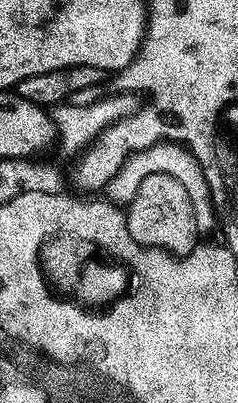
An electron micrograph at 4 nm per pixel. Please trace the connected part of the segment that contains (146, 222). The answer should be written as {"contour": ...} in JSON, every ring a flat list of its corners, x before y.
{"contour":[[164,173,144,176,136,190,136,196,127,203,125,215,129,235,142,246,163,249,175,257,182,257,190,254,199,243,200,231,192,202,184,184,174,176]]}

